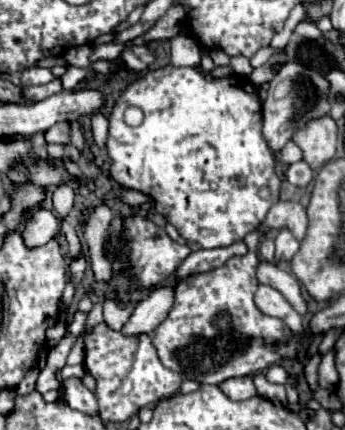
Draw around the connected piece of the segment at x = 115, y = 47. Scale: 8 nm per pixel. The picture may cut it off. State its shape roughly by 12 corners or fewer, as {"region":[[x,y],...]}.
{"region":[[107,42],[93,50],[91,62],[117,58],[127,44]]}

